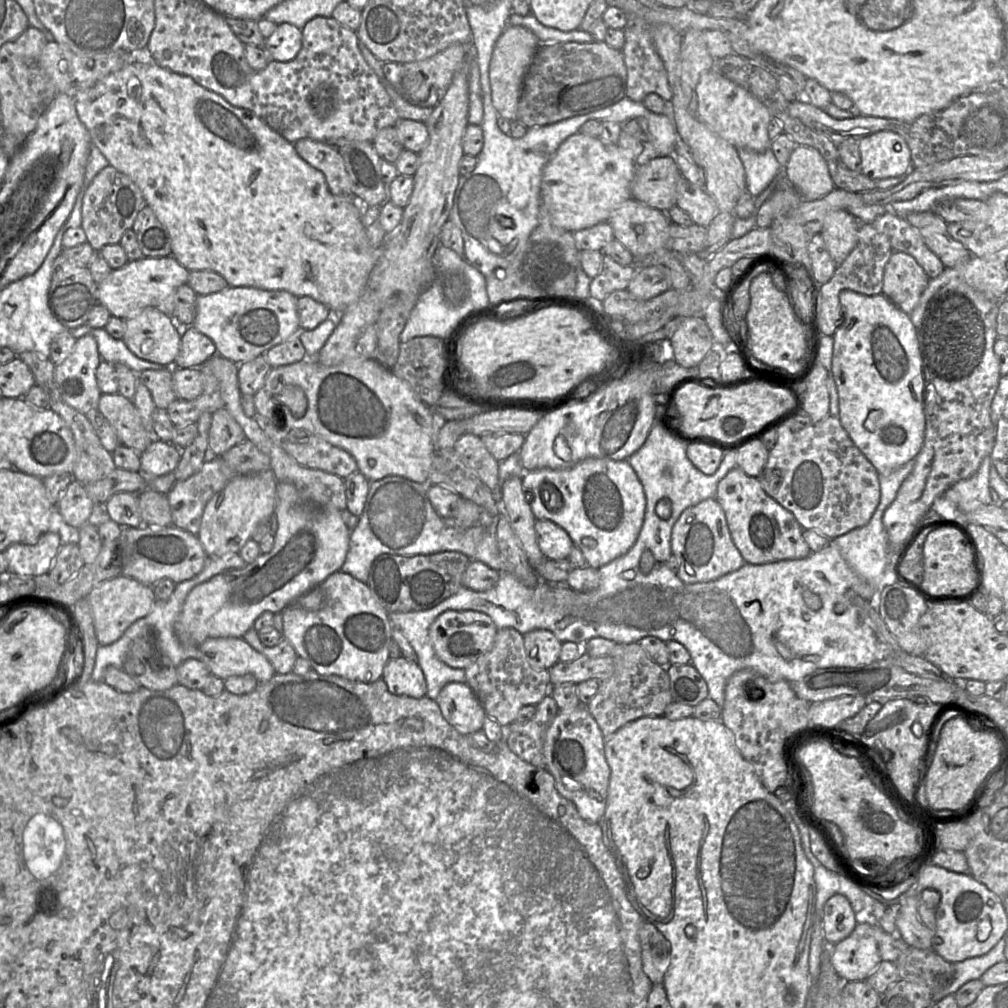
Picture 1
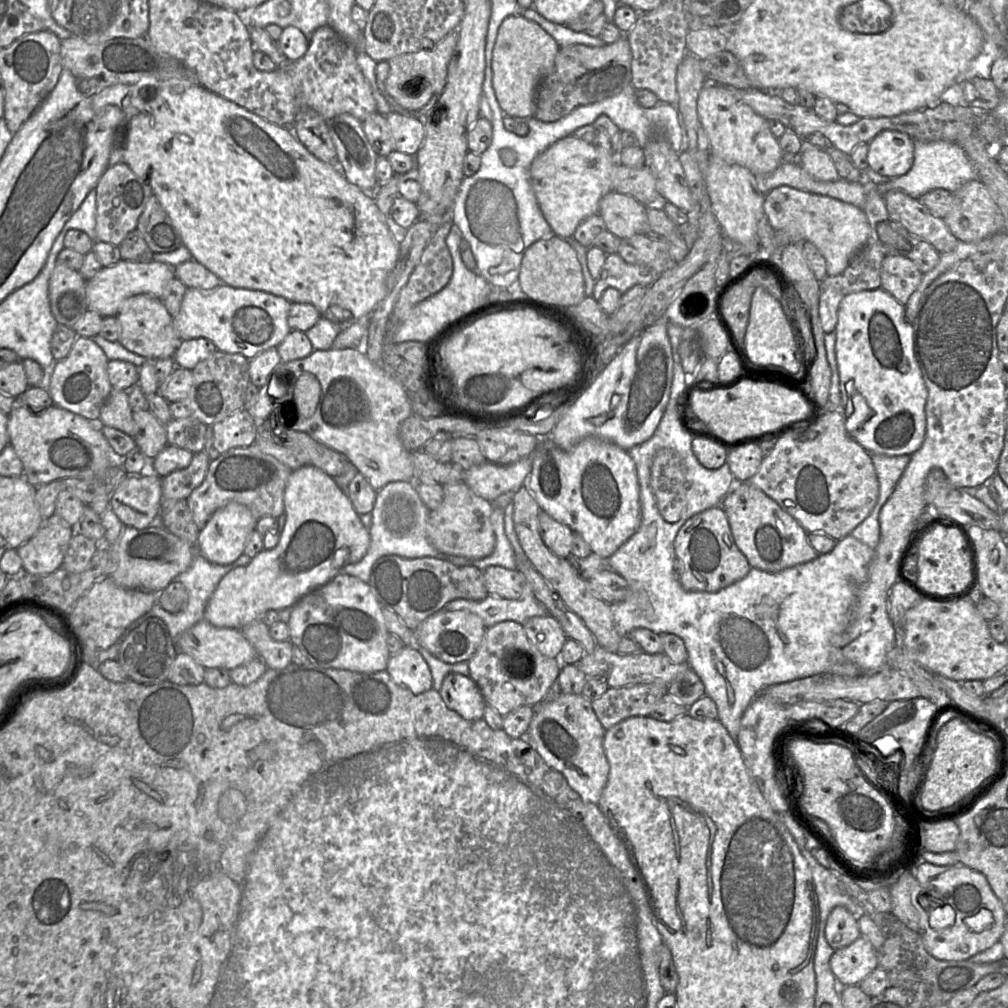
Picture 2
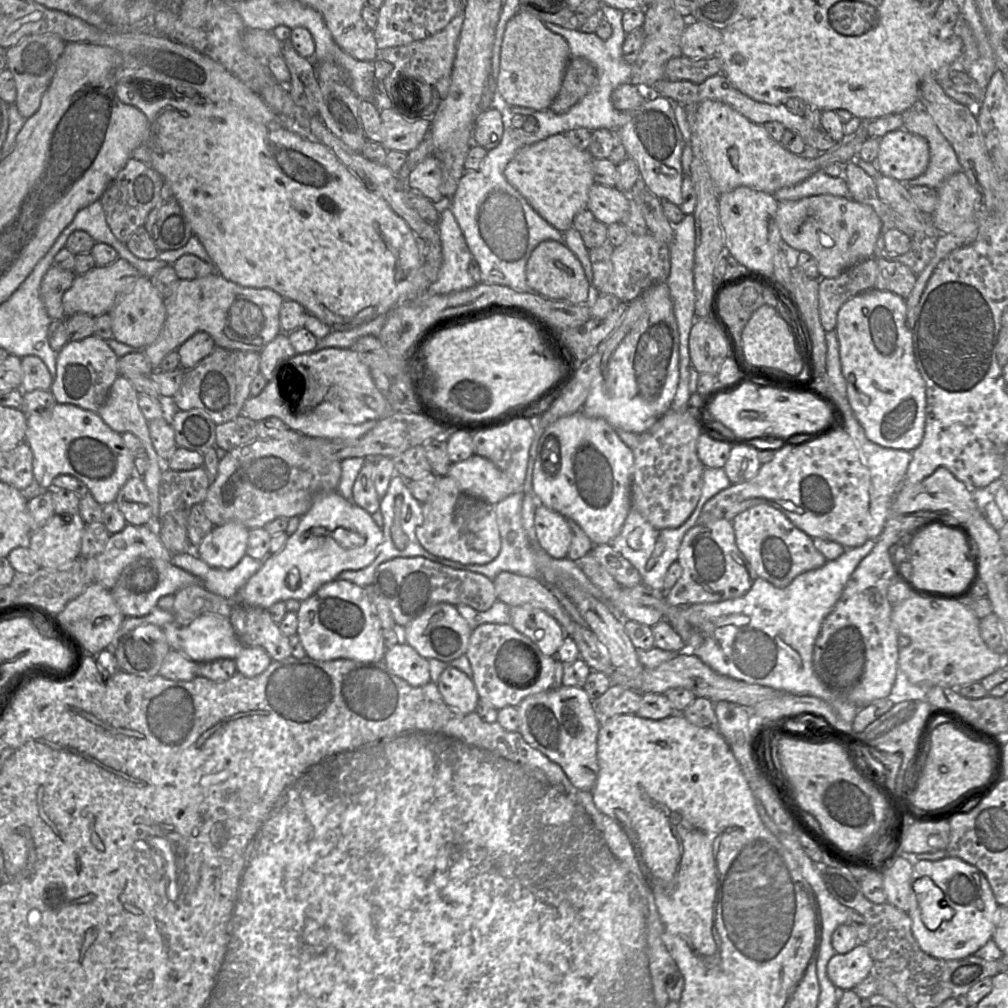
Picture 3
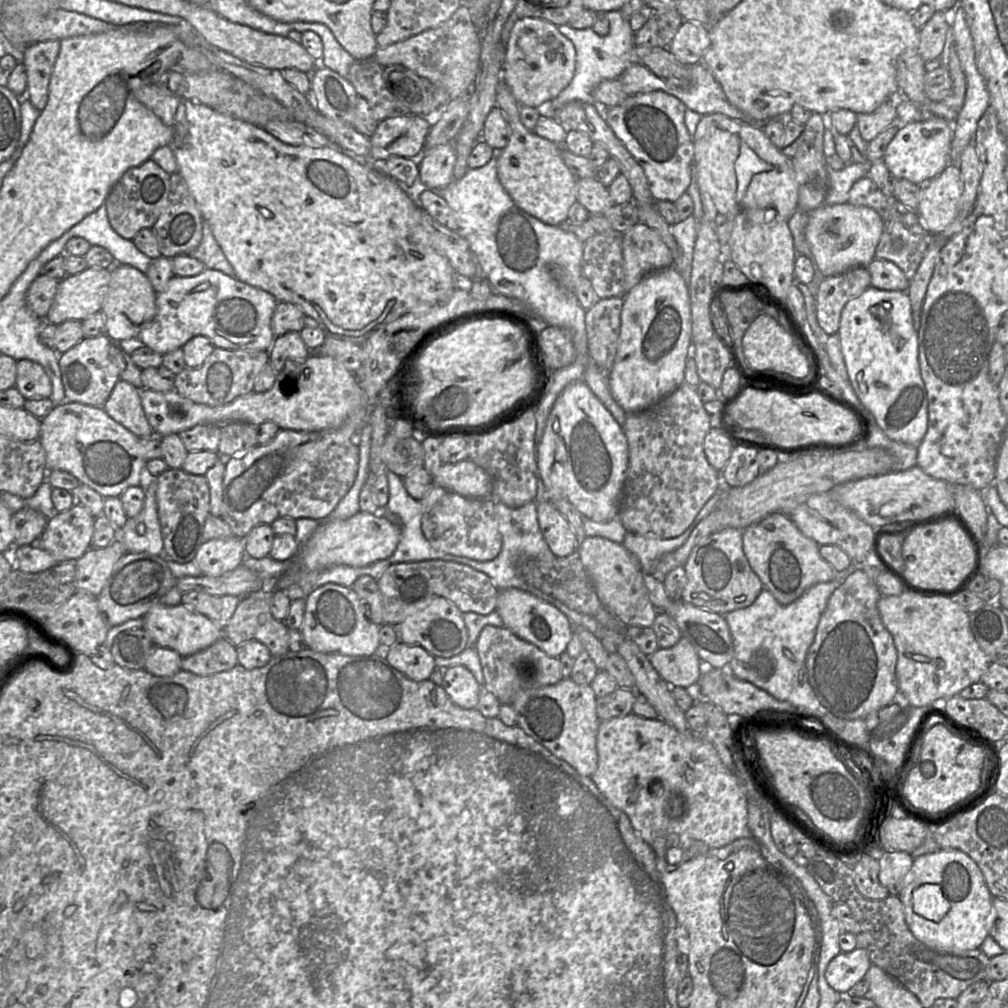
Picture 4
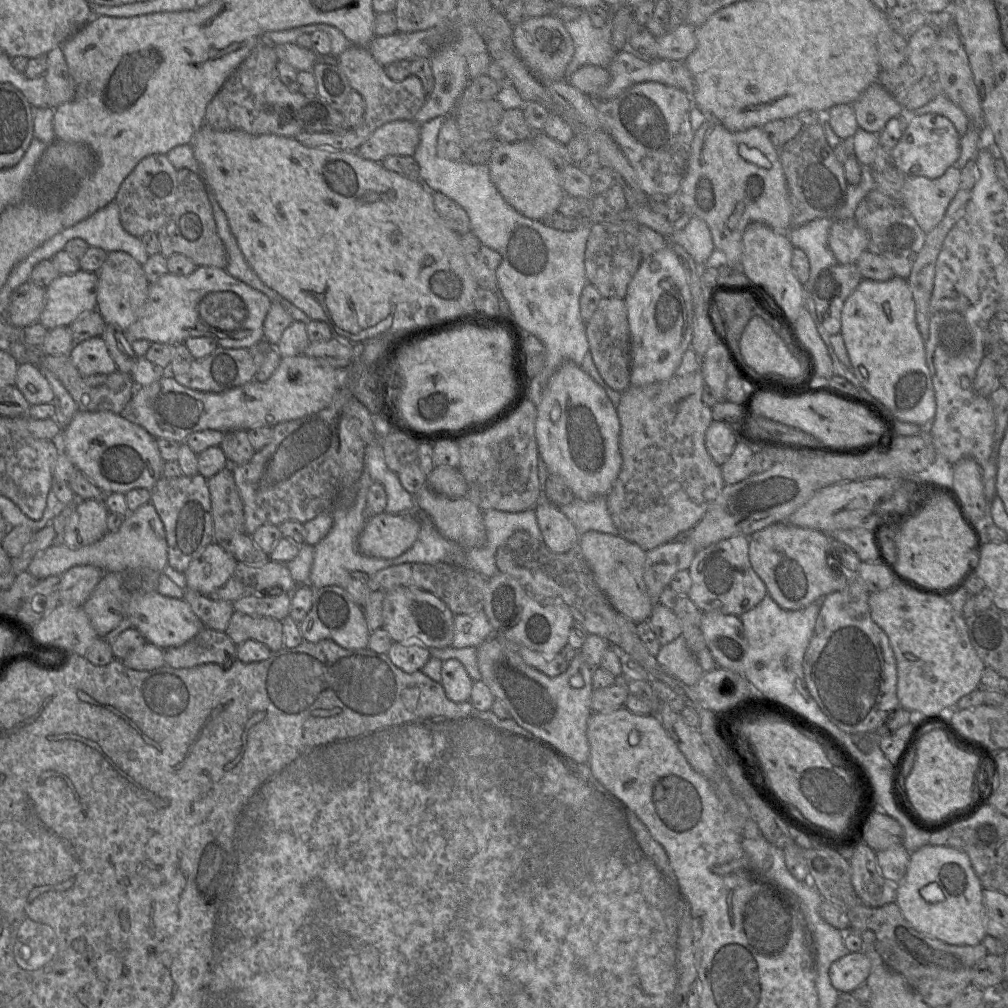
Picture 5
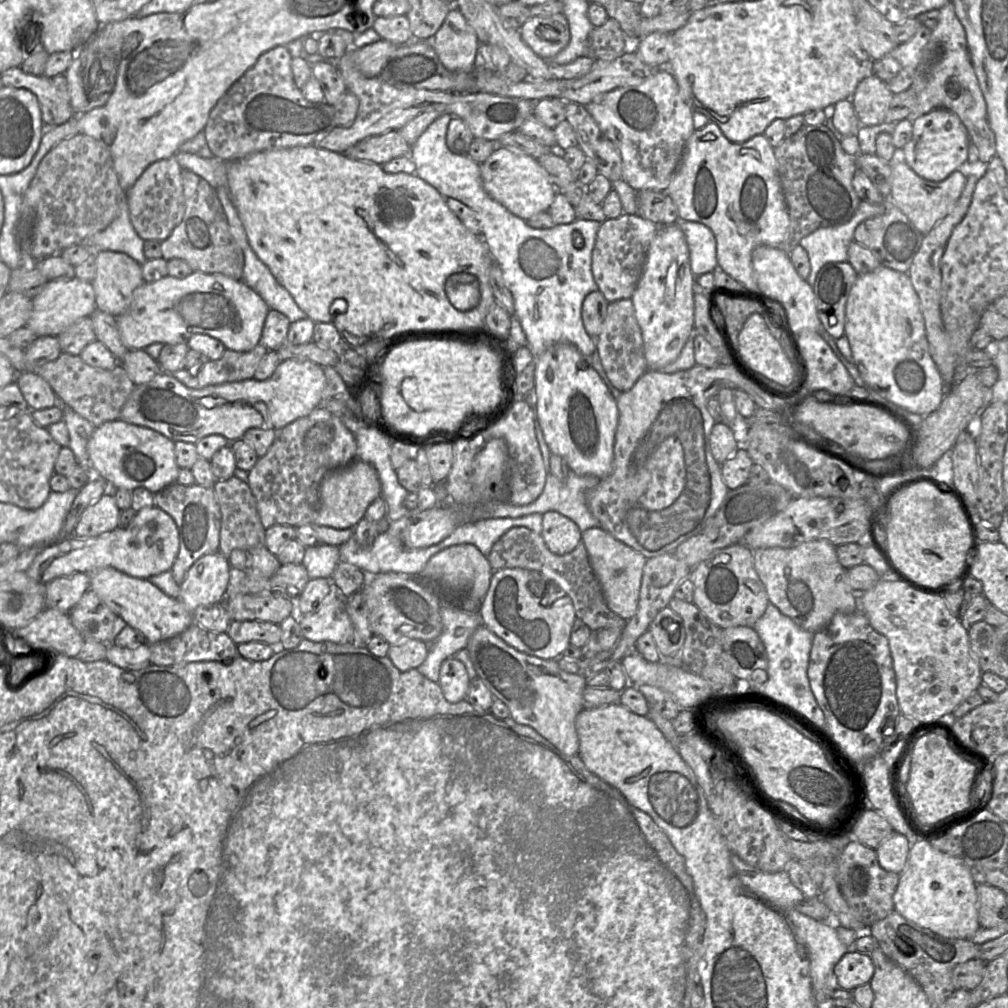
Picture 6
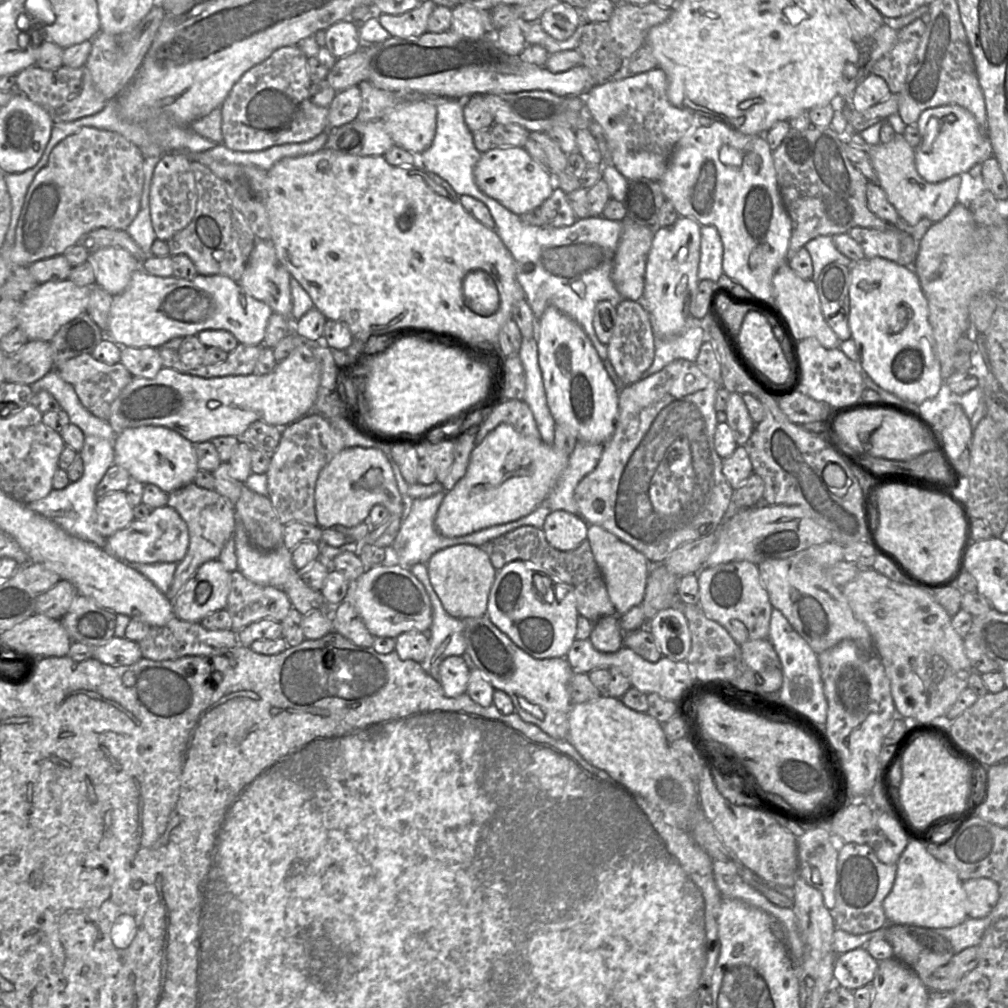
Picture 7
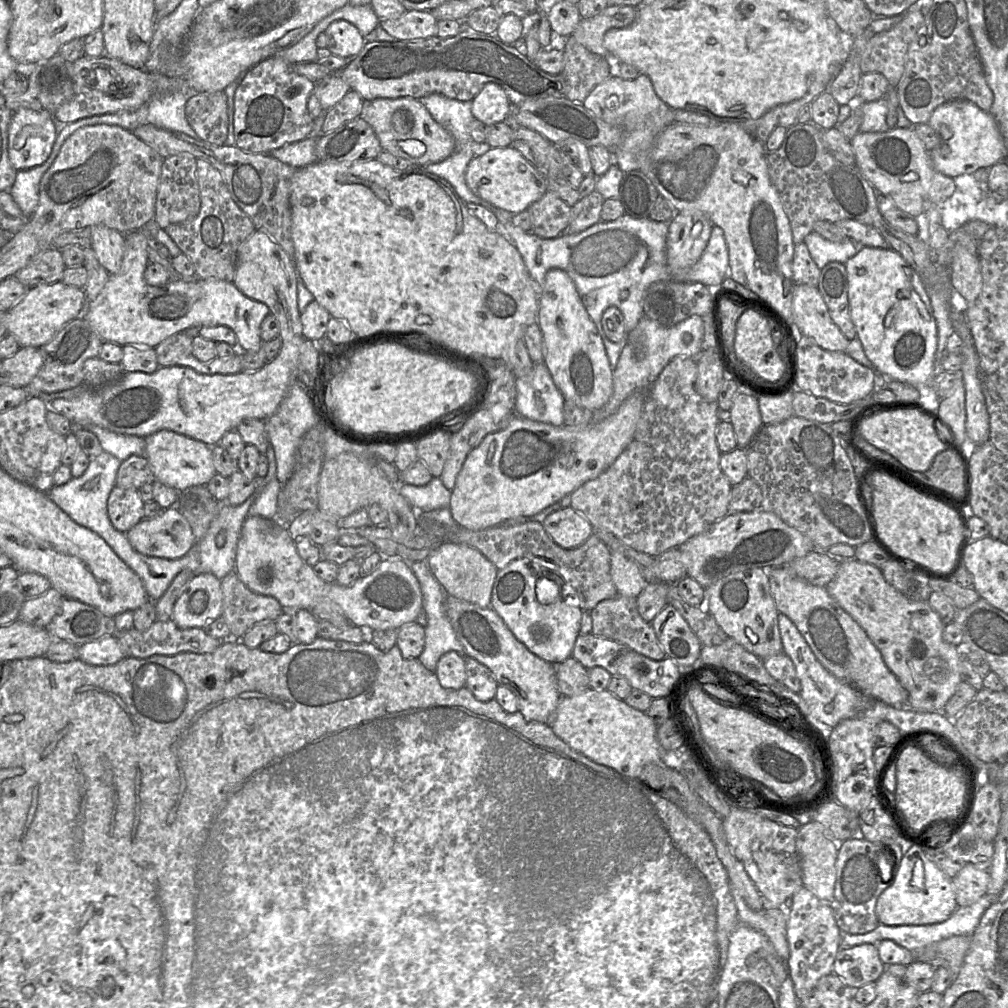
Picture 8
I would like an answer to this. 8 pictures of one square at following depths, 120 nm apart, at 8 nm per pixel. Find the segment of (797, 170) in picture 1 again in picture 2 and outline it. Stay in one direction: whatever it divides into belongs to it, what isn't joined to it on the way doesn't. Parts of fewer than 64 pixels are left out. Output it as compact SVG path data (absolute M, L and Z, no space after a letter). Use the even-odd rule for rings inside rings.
M802 140L797 162L817 180L834 182L840 178L830 156L822 148L809 142Z

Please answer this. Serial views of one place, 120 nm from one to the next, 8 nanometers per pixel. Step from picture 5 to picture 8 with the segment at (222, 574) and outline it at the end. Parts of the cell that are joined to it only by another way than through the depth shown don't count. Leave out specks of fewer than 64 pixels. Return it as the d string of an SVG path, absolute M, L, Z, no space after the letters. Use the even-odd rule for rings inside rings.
M211 573L194 575L176 600L171 619L181 628L204 628L223 613L221 580Z

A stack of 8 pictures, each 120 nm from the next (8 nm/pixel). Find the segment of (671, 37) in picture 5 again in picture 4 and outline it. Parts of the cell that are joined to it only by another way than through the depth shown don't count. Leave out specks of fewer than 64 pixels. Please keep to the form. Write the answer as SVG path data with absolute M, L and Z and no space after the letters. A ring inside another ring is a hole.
M683 20L668 49L679 62L690 65L702 61L710 44L710 29L700 23Z

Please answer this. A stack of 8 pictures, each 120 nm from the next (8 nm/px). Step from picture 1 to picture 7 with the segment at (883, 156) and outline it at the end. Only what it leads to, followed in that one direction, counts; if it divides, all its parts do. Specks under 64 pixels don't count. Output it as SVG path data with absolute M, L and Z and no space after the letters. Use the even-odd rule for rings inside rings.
M943 105L923 111L915 126L921 141L915 149L918 174L928 183L942 182L955 175L969 172L975 164L993 157L991 143L974 116L959 105Z

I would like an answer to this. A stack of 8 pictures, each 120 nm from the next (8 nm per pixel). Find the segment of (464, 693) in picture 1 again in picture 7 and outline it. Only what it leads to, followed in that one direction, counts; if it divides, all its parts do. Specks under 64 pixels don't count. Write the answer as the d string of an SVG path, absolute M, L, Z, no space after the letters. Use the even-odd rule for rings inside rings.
M449 656L439 667L440 685L448 697L456 697L466 692L470 669L462 656Z

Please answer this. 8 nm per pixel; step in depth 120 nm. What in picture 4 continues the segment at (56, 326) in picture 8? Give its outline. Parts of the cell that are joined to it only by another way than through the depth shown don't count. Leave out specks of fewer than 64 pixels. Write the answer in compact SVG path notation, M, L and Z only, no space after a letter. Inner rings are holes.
M87 267L59 281L45 322L60 325L67 320L84 321L101 311L111 277L111 269Z

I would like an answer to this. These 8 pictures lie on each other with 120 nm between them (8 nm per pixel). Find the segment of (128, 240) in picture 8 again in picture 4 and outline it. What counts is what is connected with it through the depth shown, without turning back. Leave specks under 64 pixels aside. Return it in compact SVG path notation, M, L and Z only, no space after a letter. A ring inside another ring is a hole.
M206 268L192 277L173 276L165 289L156 294L157 312L152 322L144 327L137 338L146 347L165 355L182 348L195 336L209 338L216 348L227 350L269 351L275 339L271 329L271 319L278 301L270 293L229 277L218 270Z

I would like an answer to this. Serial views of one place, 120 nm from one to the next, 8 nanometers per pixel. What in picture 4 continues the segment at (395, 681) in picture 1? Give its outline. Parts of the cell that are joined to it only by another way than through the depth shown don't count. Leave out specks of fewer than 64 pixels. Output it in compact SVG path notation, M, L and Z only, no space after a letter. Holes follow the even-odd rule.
M398 641L383 654L393 668L415 681L429 679L436 668L435 657L419 645Z

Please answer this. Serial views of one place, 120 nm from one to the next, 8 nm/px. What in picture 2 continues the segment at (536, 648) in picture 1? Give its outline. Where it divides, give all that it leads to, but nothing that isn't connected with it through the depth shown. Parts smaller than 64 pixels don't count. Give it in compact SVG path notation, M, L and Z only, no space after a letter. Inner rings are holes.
M535 616L522 625L529 641L542 655L560 660L561 651L568 637L553 616Z

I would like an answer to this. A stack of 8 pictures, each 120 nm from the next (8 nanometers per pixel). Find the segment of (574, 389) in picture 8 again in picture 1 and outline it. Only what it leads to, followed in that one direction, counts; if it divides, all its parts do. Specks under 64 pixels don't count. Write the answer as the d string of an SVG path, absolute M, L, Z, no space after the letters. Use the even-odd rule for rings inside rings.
M586 458L577 463L576 465L572 466L571 468L567 469L555 470L550 468L541 468L534 471L527 471L522 477L522 483L525 495L530 500L530 507L536 520L550 520L562 527L569 534L575 546L577 546L581 550L582 554L585 556L587 566L589 567L600 569L602 566L626 554L635 544L640 534L646 511L646 496L643 489L643 485L631 465L628 463L628 460L612 460L608 458ZM585 538L593 538L594 540L596 540L596 544L593 547L589 548L584 544Z

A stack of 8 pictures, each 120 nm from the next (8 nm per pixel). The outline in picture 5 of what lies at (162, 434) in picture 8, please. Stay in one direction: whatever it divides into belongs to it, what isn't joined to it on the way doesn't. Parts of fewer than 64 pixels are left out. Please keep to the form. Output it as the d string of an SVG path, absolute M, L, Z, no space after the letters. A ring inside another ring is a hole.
M79 410L53 441L58 454L64 452L103 493L123 493L135 488L149 489L162 477L165 461L160 456L156 438L129 416L113 412Z

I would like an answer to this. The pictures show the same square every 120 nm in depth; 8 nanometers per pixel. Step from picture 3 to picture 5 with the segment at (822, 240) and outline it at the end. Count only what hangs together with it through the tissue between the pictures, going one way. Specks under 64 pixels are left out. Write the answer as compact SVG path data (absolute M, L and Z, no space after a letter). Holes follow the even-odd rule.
M854 217L835 220L829 232L828 246L838 264L855 264L860 254L868 248L868 237Z

